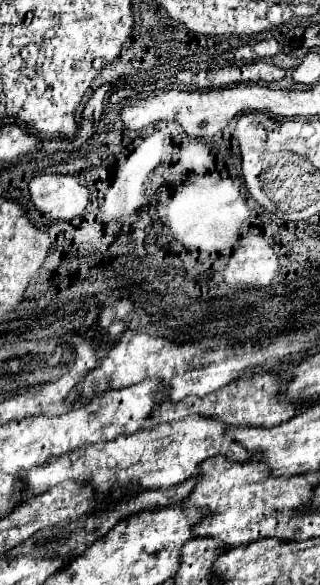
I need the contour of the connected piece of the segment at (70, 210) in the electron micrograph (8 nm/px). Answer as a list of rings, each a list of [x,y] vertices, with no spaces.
[[[38,174],[28,184],[34,206],[54,218],[72,220],[88,206],[88,188],[68,174]]]

